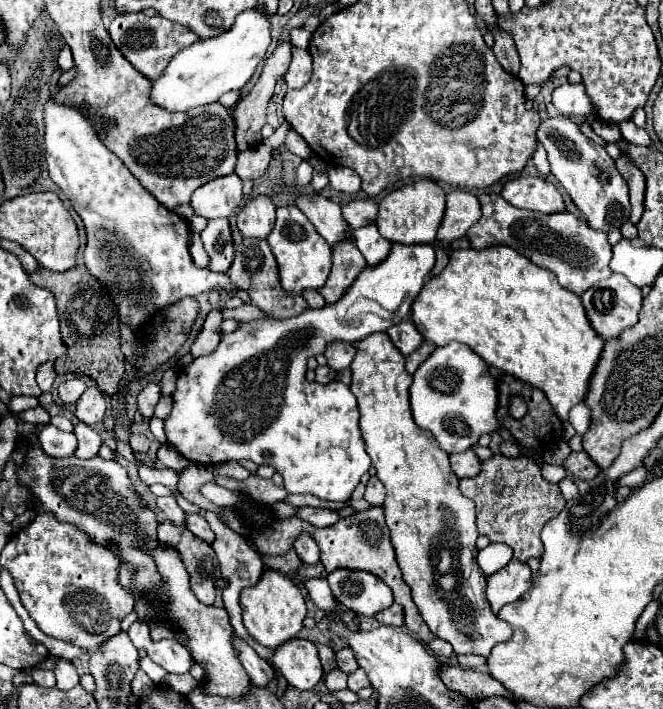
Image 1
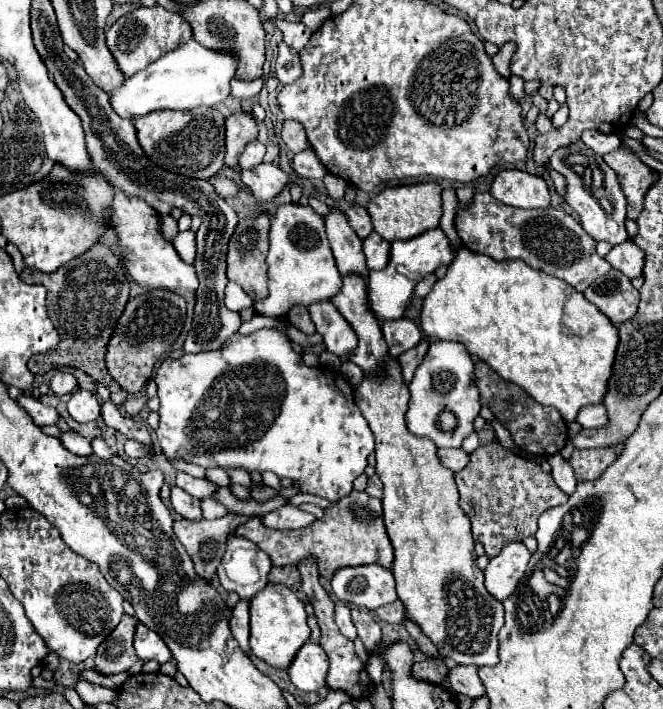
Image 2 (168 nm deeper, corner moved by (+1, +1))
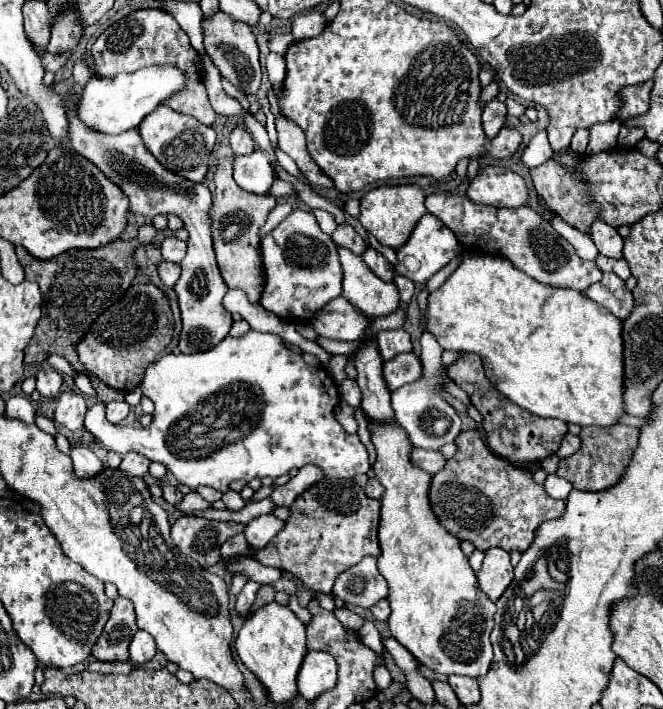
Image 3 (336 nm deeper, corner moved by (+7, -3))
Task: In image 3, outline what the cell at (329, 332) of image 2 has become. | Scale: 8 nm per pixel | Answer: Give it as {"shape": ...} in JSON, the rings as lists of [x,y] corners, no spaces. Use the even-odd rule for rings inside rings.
{"shape":[[[342,296],[334,298],[324,308],[320,308],[310,322],[318,336],[346,342],[360,340],[364,328],[368,326],[368,318],[354,306],[350,306],[350,302]]]}

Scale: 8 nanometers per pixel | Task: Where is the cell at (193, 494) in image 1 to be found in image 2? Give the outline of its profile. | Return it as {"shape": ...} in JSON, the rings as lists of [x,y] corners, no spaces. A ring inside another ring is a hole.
{"shape":[[[210,468],[210,470],[206,470],[206,474],[208,474],[208,480],[214,482],[216,486],[230,486],[230,476],[226,470]]]}

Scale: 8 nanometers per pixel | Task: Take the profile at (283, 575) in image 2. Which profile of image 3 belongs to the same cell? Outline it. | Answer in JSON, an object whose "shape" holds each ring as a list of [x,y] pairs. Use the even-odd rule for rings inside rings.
{"shape":[[[262,586],[262,588],[258,590],[258,594],[256,594],[256,600],[254,600],[252,610],[260,608],[260,606],[264,606],[264,604],[272,602],[272,600],[274,600],[274,588],[272,588],[272,586]]]}

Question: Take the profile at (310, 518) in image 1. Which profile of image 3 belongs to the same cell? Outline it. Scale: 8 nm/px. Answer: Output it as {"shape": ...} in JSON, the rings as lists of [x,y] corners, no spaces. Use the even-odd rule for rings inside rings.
{"shape":[[[266,514],[266,516],[258,516],[252,522],[248,522],[244,528],[244,534],[246,534],[246,540],[250,542],[250,546],[254,550],[258,550],[264,544],[268,544],[284,526],[286,526],[284,520],[276,518],[274,514]]]}

